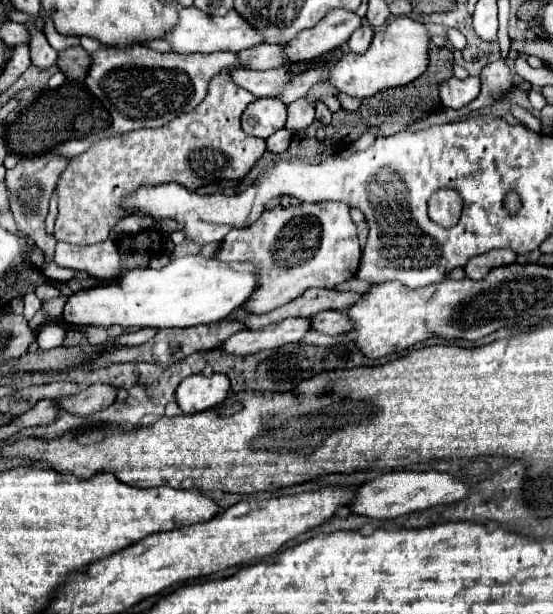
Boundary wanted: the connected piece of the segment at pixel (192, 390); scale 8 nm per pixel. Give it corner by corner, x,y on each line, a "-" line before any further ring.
213,373
211,377
191,375
179,383
175,399
183,413
201,413
223,403
227,393
229,393
227,377
217,373

